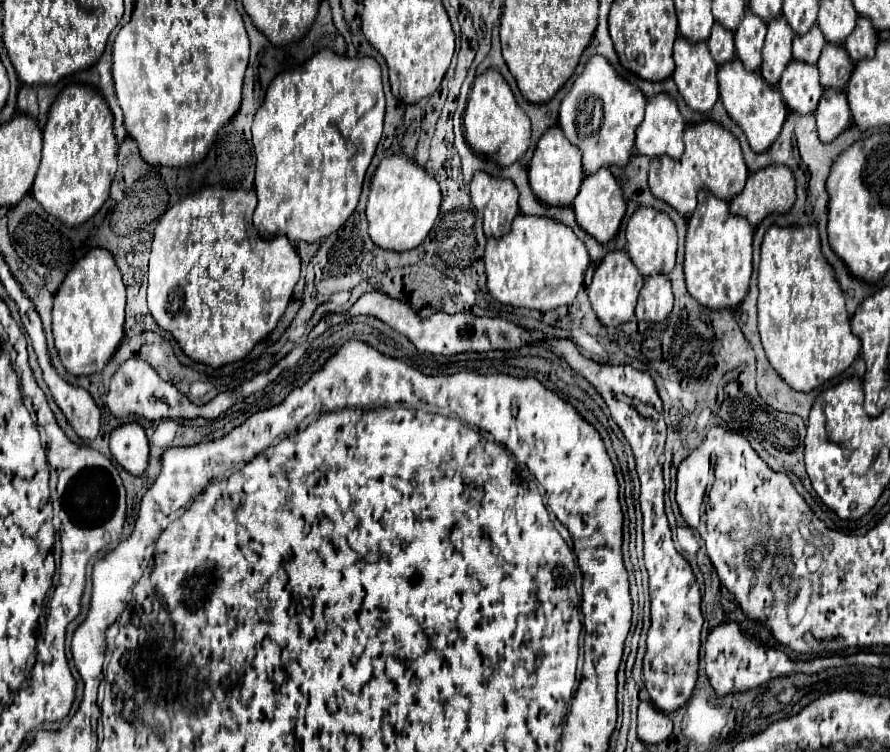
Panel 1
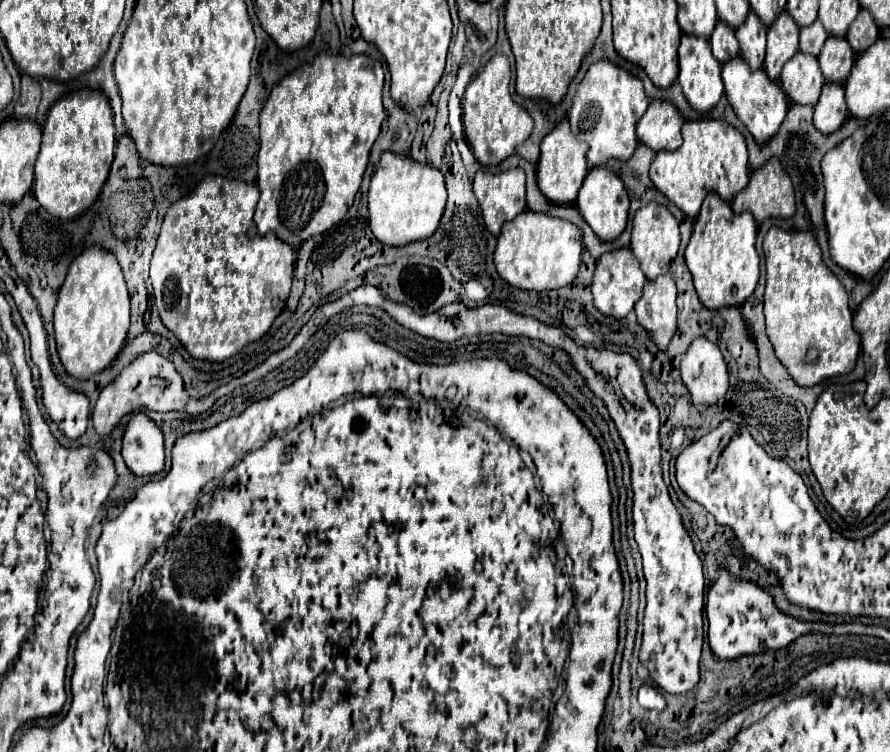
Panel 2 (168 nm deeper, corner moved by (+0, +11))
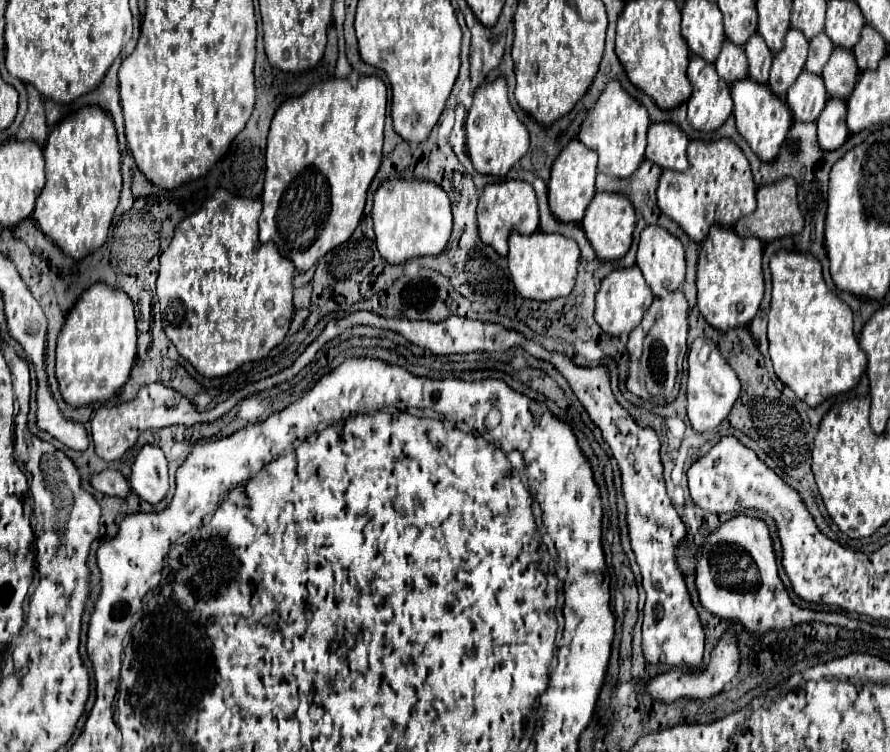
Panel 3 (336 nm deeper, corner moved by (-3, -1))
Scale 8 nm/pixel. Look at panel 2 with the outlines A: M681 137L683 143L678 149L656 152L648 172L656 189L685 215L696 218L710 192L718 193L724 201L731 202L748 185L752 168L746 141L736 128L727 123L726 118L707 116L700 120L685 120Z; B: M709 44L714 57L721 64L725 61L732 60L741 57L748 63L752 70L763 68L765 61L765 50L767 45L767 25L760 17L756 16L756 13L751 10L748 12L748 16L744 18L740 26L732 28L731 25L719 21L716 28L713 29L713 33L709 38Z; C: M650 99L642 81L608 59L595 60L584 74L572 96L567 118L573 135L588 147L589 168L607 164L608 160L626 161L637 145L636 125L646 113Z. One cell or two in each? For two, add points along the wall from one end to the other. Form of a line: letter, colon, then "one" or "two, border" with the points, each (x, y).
A: one
B: two, border (735, 28), (734, 34), (739, 46), (740, 56)
C: one

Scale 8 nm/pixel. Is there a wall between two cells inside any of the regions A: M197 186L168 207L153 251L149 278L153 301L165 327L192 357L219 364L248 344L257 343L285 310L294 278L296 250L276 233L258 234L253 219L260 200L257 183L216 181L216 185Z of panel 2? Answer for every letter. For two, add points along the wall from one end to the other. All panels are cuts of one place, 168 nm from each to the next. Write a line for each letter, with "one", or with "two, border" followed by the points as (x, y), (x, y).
A: one

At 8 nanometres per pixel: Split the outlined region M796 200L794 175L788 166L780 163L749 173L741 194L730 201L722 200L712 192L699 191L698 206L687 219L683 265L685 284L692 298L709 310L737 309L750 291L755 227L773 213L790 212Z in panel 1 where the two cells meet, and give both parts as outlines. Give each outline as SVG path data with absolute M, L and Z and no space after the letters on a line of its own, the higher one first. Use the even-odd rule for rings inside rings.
M774 163L758 172L749 173L741 194L734 196L729 201L729 209L733 216L743 217L753 227L757 227L768 220L769 215L773 215L773 213L783 215L790 212L796 200L795 178L792 171L788 166Z
M699 191L694 213L687 219L684 260L685 284L688 293L709 310L735 310L750 291L752 245L755 227L740 216L730 213L729 201L712 192Z

